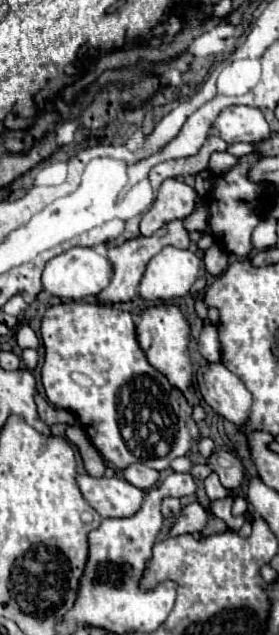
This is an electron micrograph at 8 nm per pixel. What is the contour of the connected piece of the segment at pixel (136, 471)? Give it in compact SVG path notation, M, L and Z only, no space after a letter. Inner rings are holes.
M133 463L131 467L127 467L127 469L123 471L123 475L125 475L125 479L127 479L131 485L135 485L135 487L139 487L139 489L143 489L143 491L151 489L151 487L159 481L159 471L155 471L155 469L151 469L151 467L145 467L143 463Z

